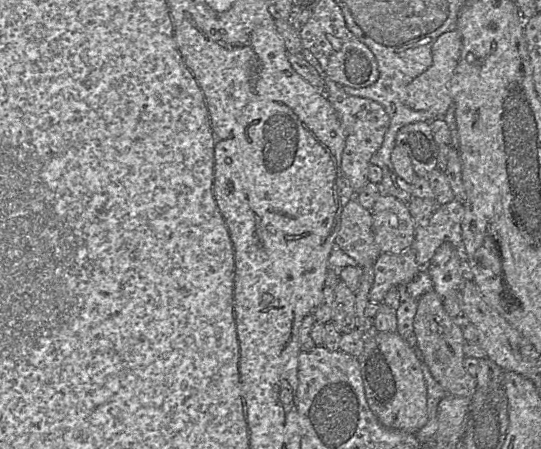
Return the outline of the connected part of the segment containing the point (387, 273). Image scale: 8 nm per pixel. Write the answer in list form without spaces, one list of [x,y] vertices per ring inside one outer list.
[[[413,247],[399,254],[381,253],[373,265],[374,282],[369,301],[382,303],[392,287],[406,286],[421,269]]]

